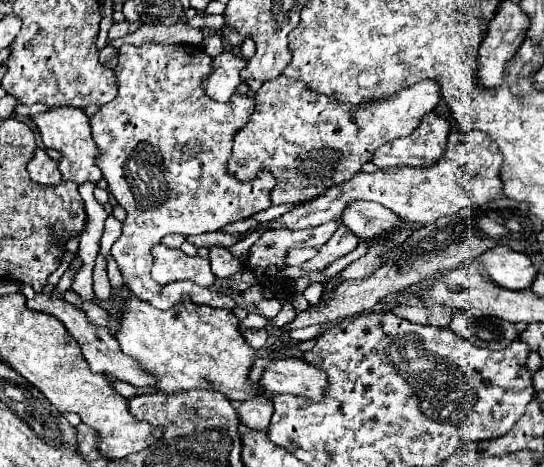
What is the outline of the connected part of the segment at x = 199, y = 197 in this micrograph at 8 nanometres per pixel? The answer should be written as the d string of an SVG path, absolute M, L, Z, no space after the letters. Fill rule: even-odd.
M146 43L140 47L122 45L118 49L118 65L114 67L118 95L108 105L102 105L94 117L90 117L92 137L100 149L98 167L108 183L108 193L118 201L118 205L126 211L126 219L122 221L122 235L112 245L112 255L118 263L122 279L126 287L142 301L154 305L156 309L170 309L180 303L182 295L192 297L194 303L210 305L218 309L232 311L236 301L220 293L218 289L204 289L192 281L176 281L172 285L160 285L152 281L152 245L160 243L164 235L180 233L180 235L198 235L208 231L218 231L228 223L248 219L258 211L264 211L272 205L270 191L276 187L276 179L268 169L260 169L256 181L236 181L228 173L228 159L232 151L234 133L238 133L252 113L254 101L239 93L230 101L218 103L204 95L202 79L210 73L210 61L202 47L194 45L156 45Z

